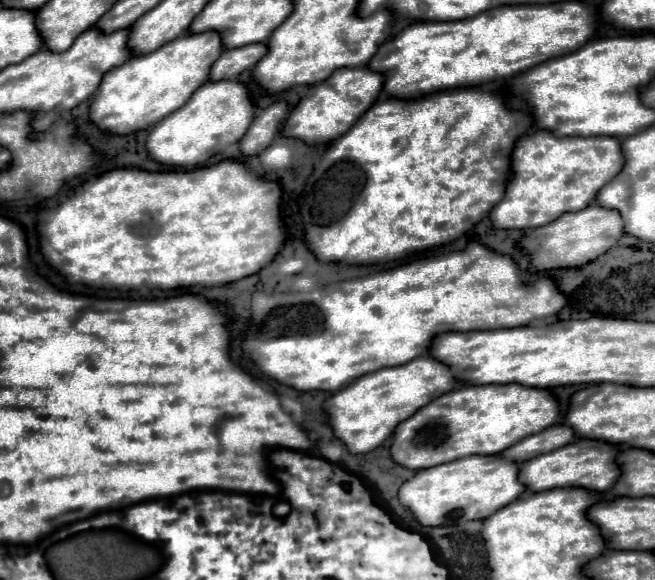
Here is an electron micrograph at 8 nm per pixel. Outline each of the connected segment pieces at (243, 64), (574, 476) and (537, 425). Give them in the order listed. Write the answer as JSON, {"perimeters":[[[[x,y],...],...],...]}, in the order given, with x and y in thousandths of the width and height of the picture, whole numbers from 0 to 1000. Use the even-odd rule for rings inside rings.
{"perimeters":[[[[385,74],[379,81],[339,88],[339,95],[321,116],[321,140],[360,136],[369,122],[391,112],[391,105],[397,105],[403,91],[406,91],[406,78],[400,74]]],[[[885,757],[849,778],[840,778],[834,784],[821,784],[818,791],[809,791],[806,798],[797,798],[791,805],[791,826],[809,850],[852,843],[852,840],[885,840],[904,850],[928,850],[928,843],[947,819],[947,809],[937,798],[944,778],[947,774],[931,764],[910,764],[904,757]]],[[[779,660],[776,667],[699,667],[660,688],[653,698],[635,709],[635,716],[611,729],[598,750],[595,784],[608,802],[632,812],[687,798],[715,784],[757,784],[769,778],[769,771],[779,771],[806,750],[818,750],[818,743],[831,743],[831,736],[849,733],[852,722],[852,695],[834,671],[794,667],[788,660]]]]}

